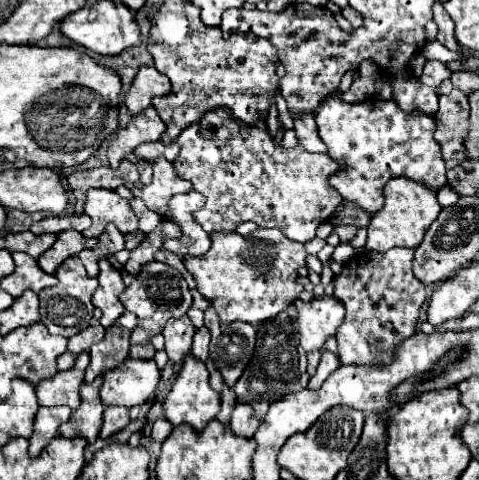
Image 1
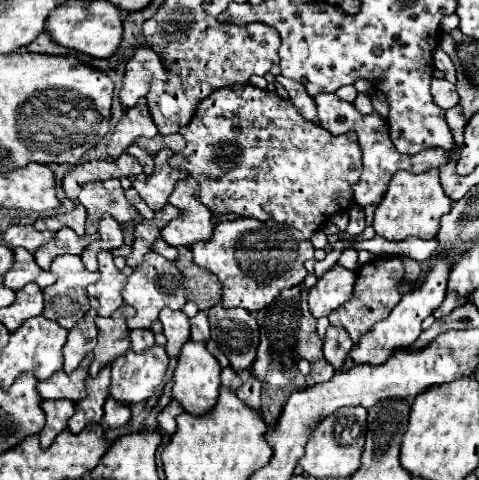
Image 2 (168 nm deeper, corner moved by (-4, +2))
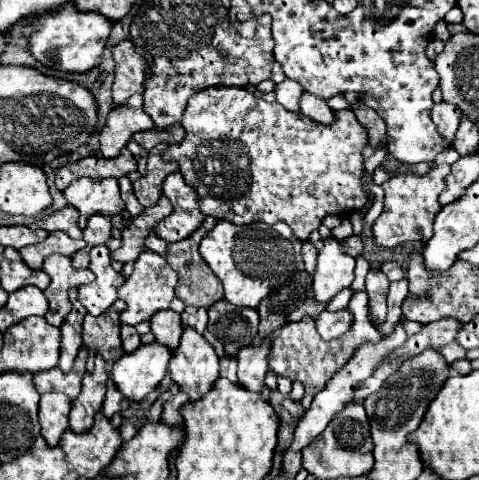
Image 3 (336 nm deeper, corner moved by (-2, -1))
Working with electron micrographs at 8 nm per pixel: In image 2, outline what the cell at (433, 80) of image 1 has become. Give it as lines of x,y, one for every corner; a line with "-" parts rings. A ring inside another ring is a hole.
432,80
432,96
434,96
434,102
442,108
442,110
448,110
452,106
458,104
458,94
456,94
456,86
448,80

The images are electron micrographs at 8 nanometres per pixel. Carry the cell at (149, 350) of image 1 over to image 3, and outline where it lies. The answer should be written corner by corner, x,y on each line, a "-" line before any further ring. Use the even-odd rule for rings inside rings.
122,325
122,349
124,349
124,353
132,353
134,349
138,349
140,347
140,335
138,335
138,331
134,329
134,327
130,327
130,325

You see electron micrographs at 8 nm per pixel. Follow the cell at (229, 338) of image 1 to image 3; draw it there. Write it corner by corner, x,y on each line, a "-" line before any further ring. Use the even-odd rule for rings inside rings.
218,301
208,309
208,315
208,331
222,341
226,355
236,357
240,349
254,343
258,335
258,313
254,309

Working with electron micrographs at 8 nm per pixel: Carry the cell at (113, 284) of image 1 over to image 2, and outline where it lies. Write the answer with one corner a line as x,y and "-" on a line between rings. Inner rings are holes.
110,252
98,254
98,266
102,278
96,284
90,284
86,290
90,296
94,296
100,302
98,314
108,316
114,314
124,304
122,288
126,286
126,276
114,266

